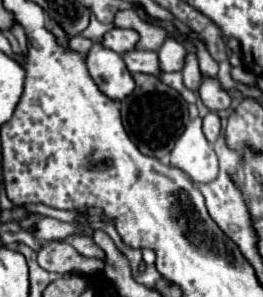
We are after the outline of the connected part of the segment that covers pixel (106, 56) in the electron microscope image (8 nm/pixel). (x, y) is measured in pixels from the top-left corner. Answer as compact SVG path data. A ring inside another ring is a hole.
M99 43L89 49L87 69L99 91L113 101L123 101L135 89L135 81L127 71L121 55L105 49Z

